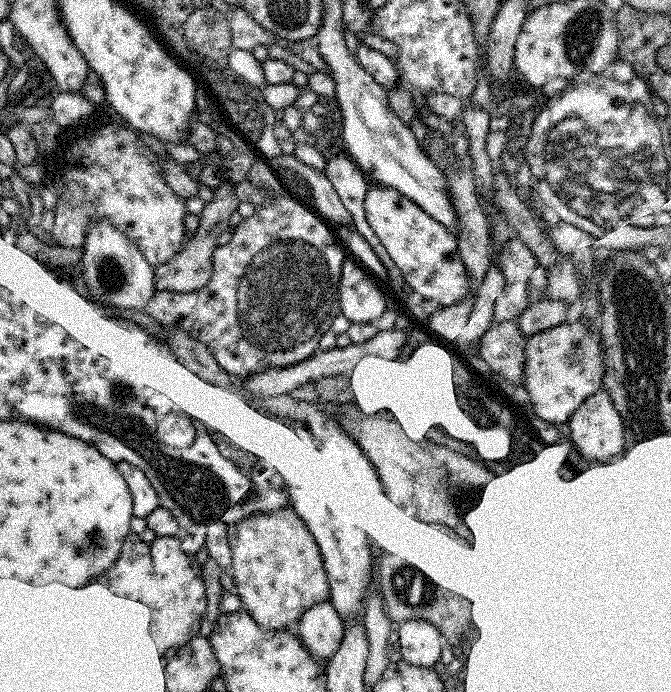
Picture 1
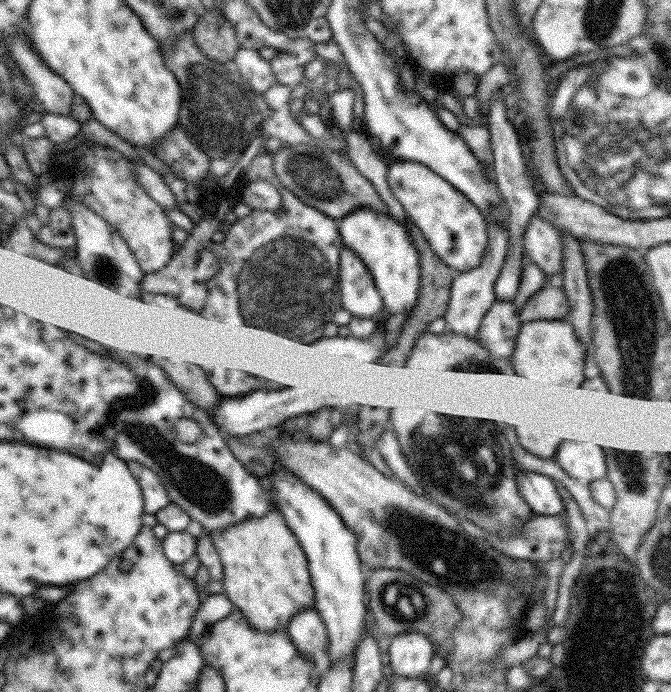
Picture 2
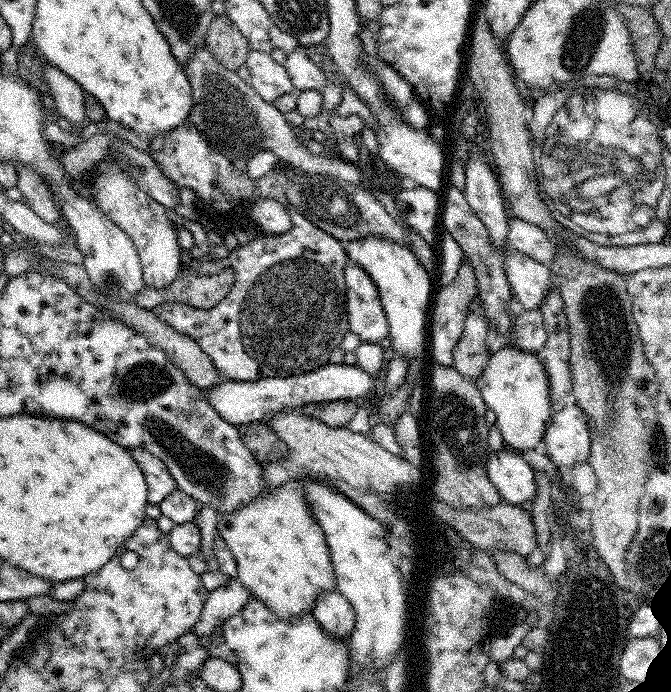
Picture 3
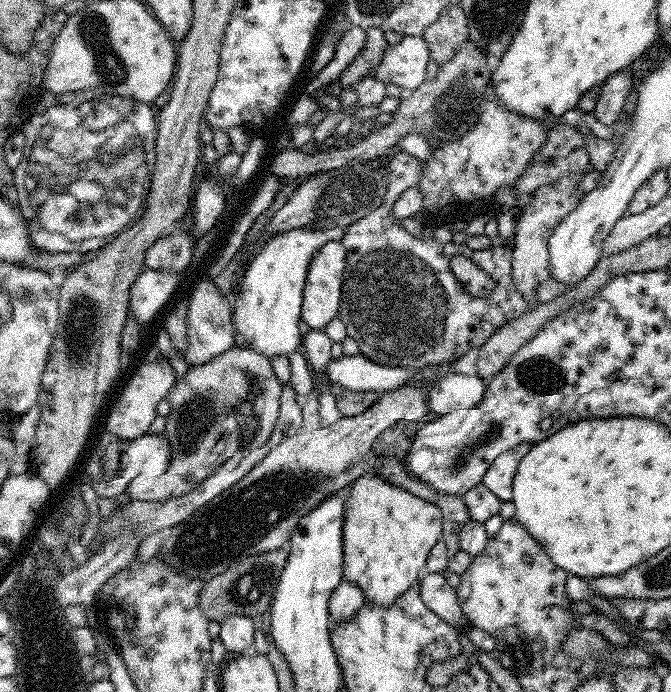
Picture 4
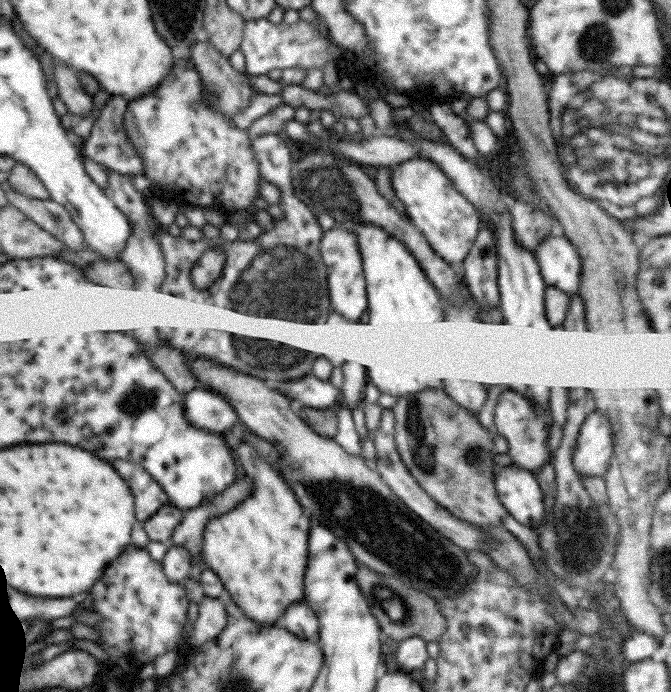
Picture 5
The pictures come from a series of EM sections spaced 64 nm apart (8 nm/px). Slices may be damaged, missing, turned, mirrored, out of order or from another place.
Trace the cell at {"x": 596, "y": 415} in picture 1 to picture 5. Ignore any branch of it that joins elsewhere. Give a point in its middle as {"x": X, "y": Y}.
{"x": 594, "y": 447}

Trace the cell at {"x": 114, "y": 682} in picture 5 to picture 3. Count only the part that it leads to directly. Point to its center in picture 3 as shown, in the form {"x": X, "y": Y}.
{"x": 99, "y": 650}

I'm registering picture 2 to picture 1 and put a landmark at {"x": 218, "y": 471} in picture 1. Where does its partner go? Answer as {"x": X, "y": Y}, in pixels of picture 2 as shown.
{"x": 231, "y": 471}

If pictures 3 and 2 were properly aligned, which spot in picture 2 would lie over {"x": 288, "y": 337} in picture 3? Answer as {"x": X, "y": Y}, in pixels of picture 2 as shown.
{"x": 284, "y": 311}

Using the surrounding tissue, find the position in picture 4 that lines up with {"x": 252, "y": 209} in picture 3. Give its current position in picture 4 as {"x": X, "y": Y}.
{"x": 433, "y": 198}

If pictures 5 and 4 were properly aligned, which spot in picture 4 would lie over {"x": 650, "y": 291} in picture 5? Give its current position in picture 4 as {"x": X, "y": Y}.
{"x": 49, "y": 325}

